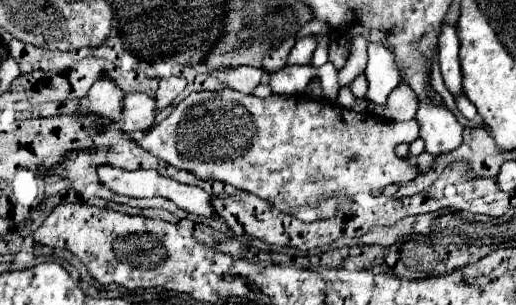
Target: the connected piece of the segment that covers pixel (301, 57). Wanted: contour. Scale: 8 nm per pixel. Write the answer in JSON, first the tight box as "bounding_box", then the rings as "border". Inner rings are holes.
{"bounding_box":[287,35,317,65],"border":[[[311,35],[301,37],[301,39],[297,39],[287,63],[289,65],[309,65],[315,49],[317,49],[317,37],[311,37]]]}

